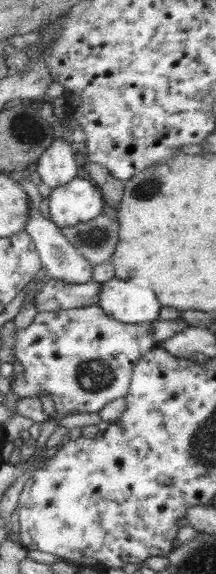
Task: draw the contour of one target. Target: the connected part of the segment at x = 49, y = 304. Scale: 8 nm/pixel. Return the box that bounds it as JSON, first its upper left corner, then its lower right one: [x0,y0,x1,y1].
[30,278,102,313]

